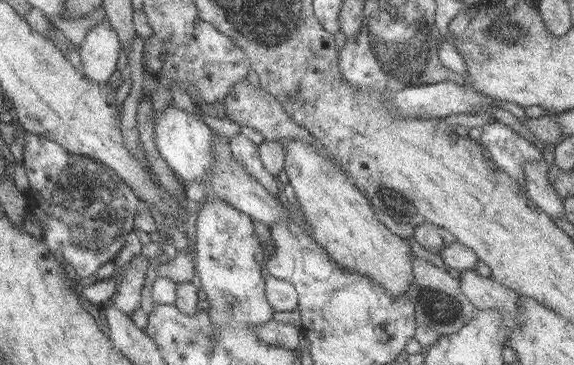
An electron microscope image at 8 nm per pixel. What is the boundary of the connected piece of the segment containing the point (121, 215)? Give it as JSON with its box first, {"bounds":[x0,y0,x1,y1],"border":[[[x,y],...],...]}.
{"bounds":[24,133,140,279],"border":[[[27,133],[24,137],[24,169],[26,170],[26,175],[29,180],[30,189],[25,197],[31,200],[29,206],[31,210],[28,212],[33,214],[40,222],[41,226],[44,228],[43,240],[47,242],[50,250],[57,254],[64,263],[68,263],[71,267],[75,268],[75,272],[79,275],[79,278],[86,279],[94,276],[95,273],[103,266],[105,263],[113,262],[117,255],[120,253],[122,247],[126,244],[128,235],[135,229],[135,218],[138,214],[140,201],[138,196],[135,196],[133,189],[111,168],[107,165],[99,162],[98,160],[93,160],[82,154],[73,154],[68,150],[65,150],[58,142],[47,138],[46,136],[40,134]]]}

